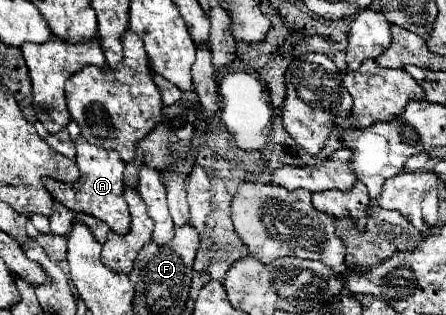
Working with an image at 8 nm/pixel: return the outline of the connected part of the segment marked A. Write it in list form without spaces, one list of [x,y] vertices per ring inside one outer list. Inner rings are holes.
[[[77,137],[75,139],[75,149],[77,149],[77,157],[75,163],[79,165],[81,171],[81,179],[77,183],[59,183],[55,179],[47,179],[45,177],[45,187],[47,191],[61,201],[67,209],[71,211],[83,211],[89,213],[101,221],[105,221],[109,225],[111,231],[123,235],[125,231],[129,231],[129,211],[127,211],[127,203],[123,199],[123,161],[121,157],[117,157],[117,153],[89,145],[89,141],[85,141],[85,137]]]

